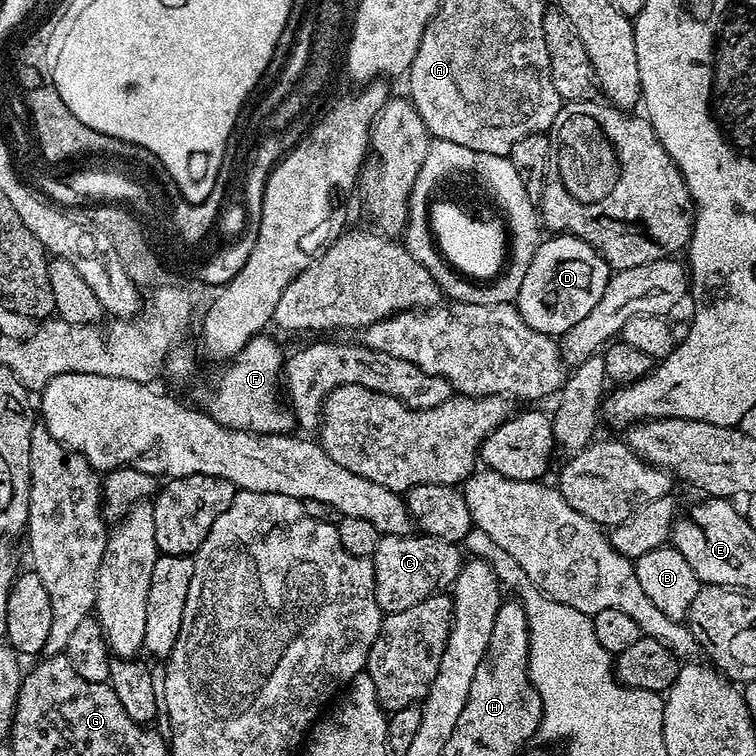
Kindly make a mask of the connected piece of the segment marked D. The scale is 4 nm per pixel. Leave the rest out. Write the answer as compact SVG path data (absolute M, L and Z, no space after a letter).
M552 234L541 239L536 247L530 266L526 266L526 278L522 278L522 290L518 290L518 298L514 303L520 309L522 318L530 326L534 326L534 330L559 338L566 330L570 330L570 326L578 326L578 321L586 318L586 314L590 314L590 310L598 306L598 298L602 298L606 291L609 275L608 264L598 254L598 250L594 250L594 246L582 242L582 238L577 236Z

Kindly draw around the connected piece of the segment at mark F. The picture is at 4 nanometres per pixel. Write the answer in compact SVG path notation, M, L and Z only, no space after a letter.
M268 334L250 338L244 349L227 361L228 369L221 374L220 385L206 405L208 415L227 428L279 436L291 433L294 417L291 407L282 399L282 369L285 363L285 353L280 353L279 346Z

